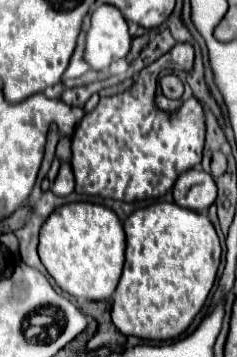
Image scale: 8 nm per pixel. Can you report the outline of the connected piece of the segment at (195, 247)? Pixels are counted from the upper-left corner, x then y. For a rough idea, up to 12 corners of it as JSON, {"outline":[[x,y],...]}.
{"outline":[[175,202],[125,222],[111,318],[169,340],[203,308],[221,260],[203,212]]}

